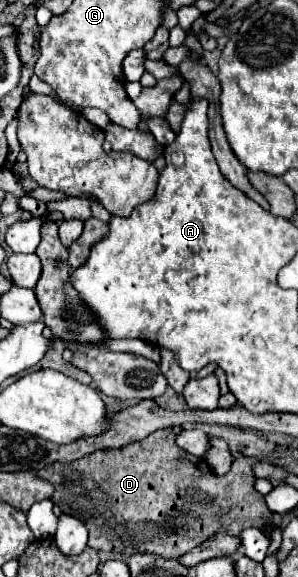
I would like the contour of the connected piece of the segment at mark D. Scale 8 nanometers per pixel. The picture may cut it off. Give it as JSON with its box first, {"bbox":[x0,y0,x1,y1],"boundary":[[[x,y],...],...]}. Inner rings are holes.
{"bbox":[37,428,273,558],"boundary":[[[165,428],[143,438],[139,446],[137,442],[131,442],[123,448],[91,452],[75,462],[49,464],[47,468],[39,470],[37,476],[47,476],[47,480],[55,484],[55,494],[59,496],[61,510],[65,514],[73,514],[87,524],[89,546],[107,552],[121,552],[125,556],[149,552],[161,558],[181,558],[191,548],[211,538],[217,530],[227,530],[229,534],[237,536],[243,532],[243,528],[263,528],[263,524],[271,520],[273,512],[267,508],[265,496],[255,490],[257,476],[253,468],[257,462],[261,462],[261,458],[243,456],[233,462],[229,476],[217,476],[203,458],[195,458],[179,448],[175,442],[175,432]],[[201,468],[207,468],[207,474],[201,476]],[[201,494],[209,494],[207,502]]]}

